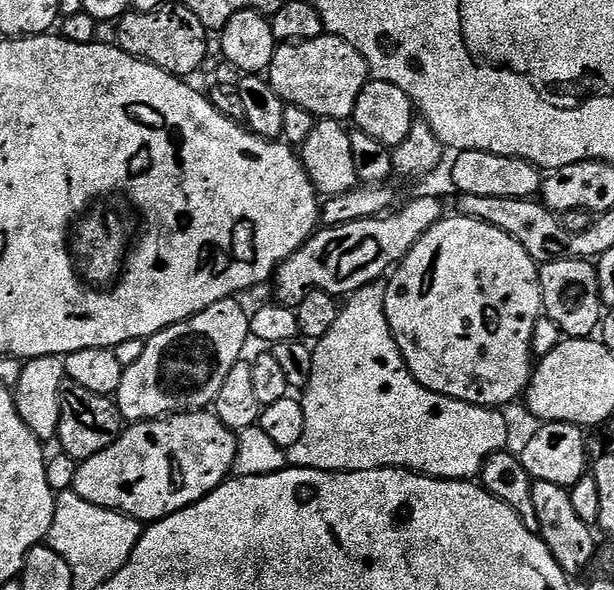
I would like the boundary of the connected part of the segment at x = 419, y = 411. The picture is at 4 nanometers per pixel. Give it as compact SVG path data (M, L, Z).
M376 282L365 286L361 290L352 292L346 297L345 303L339 309L337 322L333 322L333 330L325 334L313 348L313 374L307 387L302 389L301 403L305 410L305 434L301 434L301 439L297 446L286 449L287 463L292 468L312 468L322 472L356 472L357 470L373 470L374 468L409 468L412 472L422 472L425 476L434 476L437 480L471 480L478 477L483 471L483 463L495 452L504 451L507 444L507 420L503 417L502 411L494 408L482 408L473 406L469 402L454 400L448 396L437 394L421 382L413 378L401 350L391 333L391 327L385 314L385 294L387 293L386 283Z

